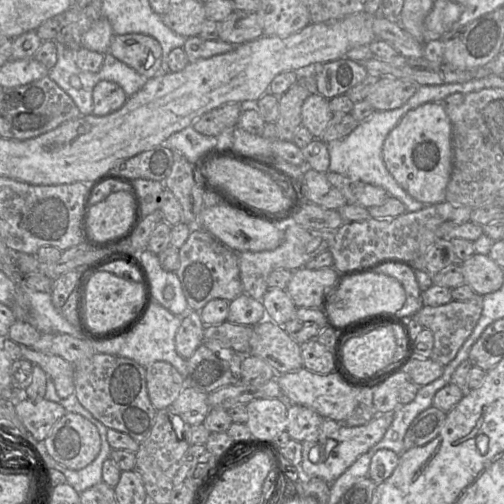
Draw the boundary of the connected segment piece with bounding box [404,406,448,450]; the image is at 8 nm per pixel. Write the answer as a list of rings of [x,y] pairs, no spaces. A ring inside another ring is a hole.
[[[434,406],[421,412],[406,432],[405,450],[423,446],[436,438],[444,425],[447,413]]]

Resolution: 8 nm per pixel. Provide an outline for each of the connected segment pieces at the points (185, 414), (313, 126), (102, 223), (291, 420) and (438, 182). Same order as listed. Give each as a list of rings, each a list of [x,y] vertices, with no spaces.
[[[184,387],[169,409],[189,425],[203,424],[210,411],[208,394]]]
[[[312,92],[303,102],[301,124],[314,138],[321,137],[333,116],[334,113],[329,108],[328,99],[317,92]]]
[[[118,191],[93,205],[87,222],[88,238],[95,244],[117,240],[129,227],[133,218],[132,197]]]
[[[289,404],[286,431],[292,440],[303,442],[317,433],[324,419],[308,407]]]
[[[427,102],[409,110],[389,132],[382,150],[385,166],[412,198],[425,205],[446,201],[453,166],[453,135],[441,103]]]

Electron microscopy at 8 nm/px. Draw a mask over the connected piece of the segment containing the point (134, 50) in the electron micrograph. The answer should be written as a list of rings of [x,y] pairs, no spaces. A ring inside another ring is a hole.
[[[142,33],[114,35],[109,52],[147,79],[160,71],[162,47],[153,37]]]

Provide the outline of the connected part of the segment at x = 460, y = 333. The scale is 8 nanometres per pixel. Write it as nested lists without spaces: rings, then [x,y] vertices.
[[[475,295],[472,299],[466,301],[452,300],[447,304],[440,306],[423,306],[414,317],[425,329],[429,329],[434,336],[434,346],[431,359],[445,366],[450,363],[457,355],[458,351],[471,335],[473,329],[478,323],[483,310],[483,296]]]

